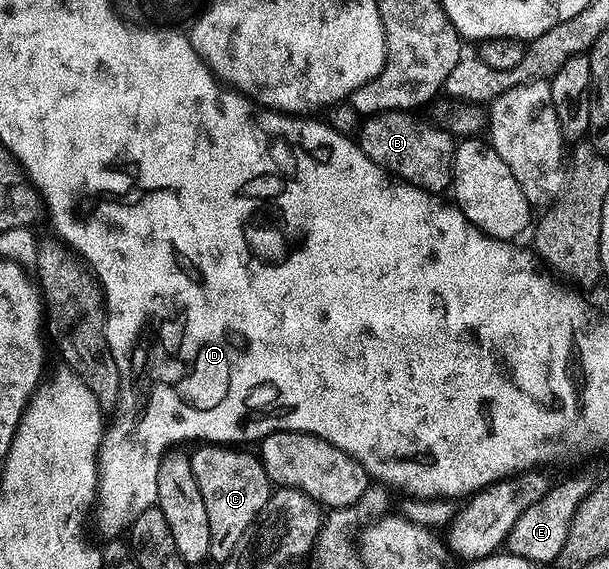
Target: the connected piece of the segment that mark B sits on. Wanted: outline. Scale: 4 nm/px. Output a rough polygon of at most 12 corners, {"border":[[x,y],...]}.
{"border":[[379,111],[359,142],[390,176],[453,186],[454,136],[407,111]]}

